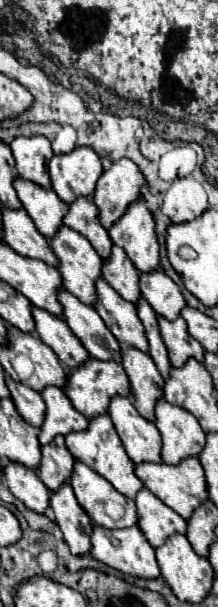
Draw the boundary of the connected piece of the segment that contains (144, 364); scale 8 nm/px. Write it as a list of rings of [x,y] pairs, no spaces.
[[[123,348],[121,354],[123,354],[121,364],[131,382],[135,408],[145,420],[153,422],[153,402],[157,402],[157,398],[163,398],[161,390],[165,386],[165,380],[161,378],[157,366],[153,366],[149,354],[135,348]]]

